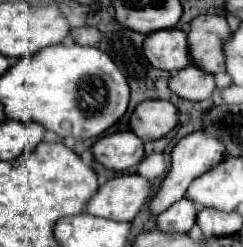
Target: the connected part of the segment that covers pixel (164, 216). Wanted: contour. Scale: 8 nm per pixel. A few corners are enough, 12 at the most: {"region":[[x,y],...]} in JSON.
{"region":[[180,199],[158,215],[160,231],[190,231],[198,203]]}

